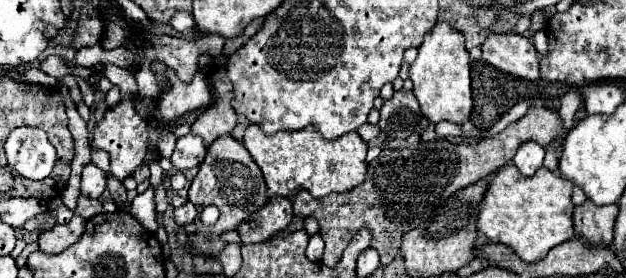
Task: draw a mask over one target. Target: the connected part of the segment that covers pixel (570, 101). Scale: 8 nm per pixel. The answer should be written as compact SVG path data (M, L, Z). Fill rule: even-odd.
M571 87L565 95L560 99L560 109L559 113L563 120L563 125L566 132L568 132L574 124L573 117L581 105L582 100L578 95L578 89L576 87Z

